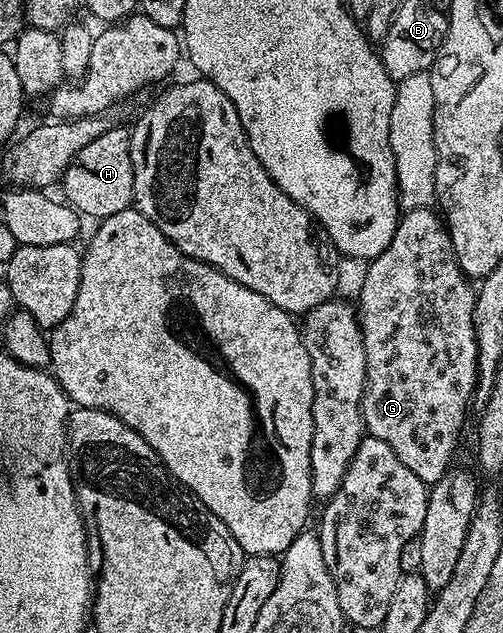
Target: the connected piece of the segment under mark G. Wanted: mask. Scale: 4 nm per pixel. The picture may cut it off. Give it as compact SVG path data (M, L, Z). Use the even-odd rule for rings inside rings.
M433 208L409 209L403 212L398 219L398 226L392 235L392 243L376 258L373 258L367 267L367 278L364 280L363 290L356 298L356 312L358 322L362 328L364 351L366 352L366 390L362 396L362 423L365 432L376 439L384 439L392 451L396 451L396 459L416 475L427 487L450 472L450 460L458 449L458 440L462 437L462 428L466 425L466 412L474 401L474 388L478 382L478 352L476 351L476 331L472 327L472 311L474 310L475 286L471 278L462 274L460 263L452 251L452 239L446 229L445 220Z

